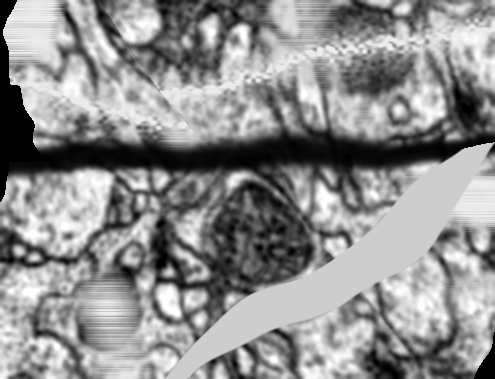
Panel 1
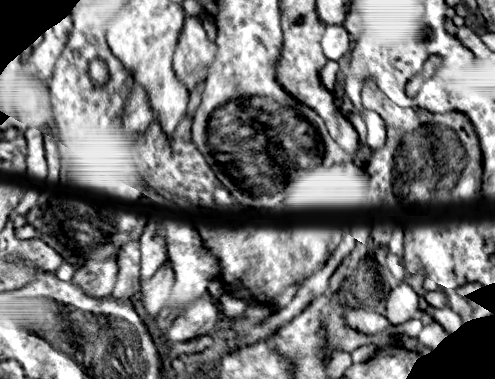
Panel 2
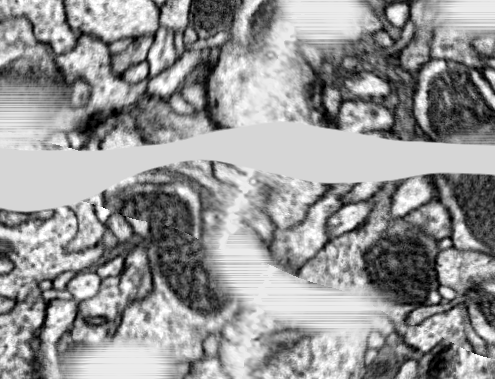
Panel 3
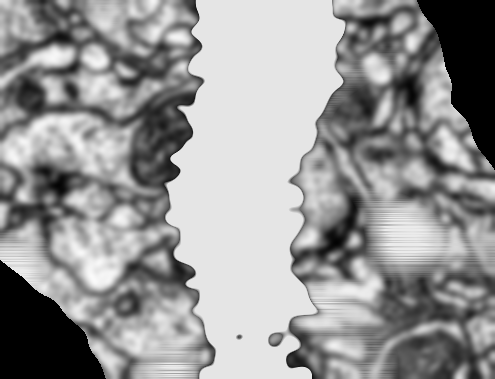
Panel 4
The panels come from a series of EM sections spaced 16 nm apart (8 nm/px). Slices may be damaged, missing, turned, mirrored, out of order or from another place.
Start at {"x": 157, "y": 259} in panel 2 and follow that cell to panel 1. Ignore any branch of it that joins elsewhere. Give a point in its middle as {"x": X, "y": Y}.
{"x": 312, "y": 110}

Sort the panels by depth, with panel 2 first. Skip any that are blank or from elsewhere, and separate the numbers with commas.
2, 4, 3, 1

